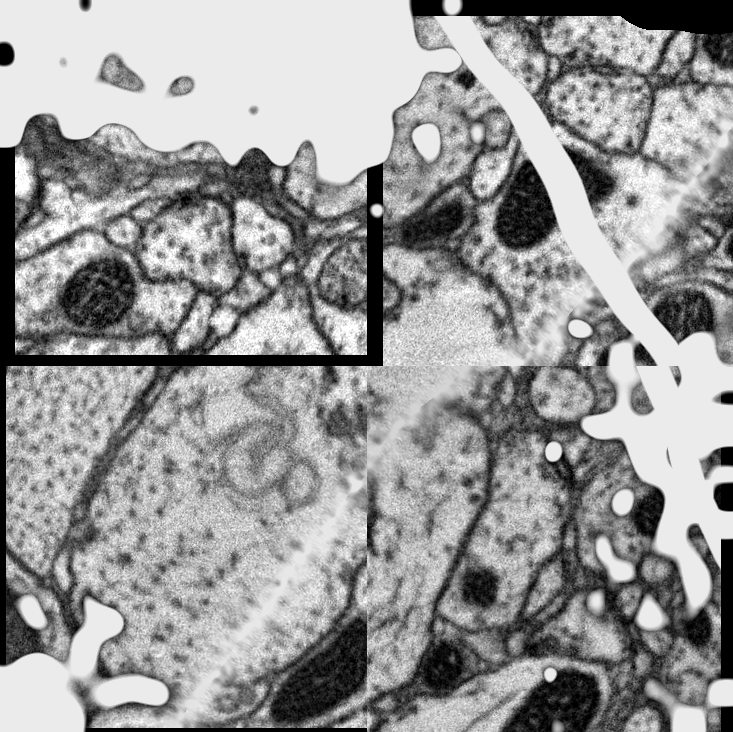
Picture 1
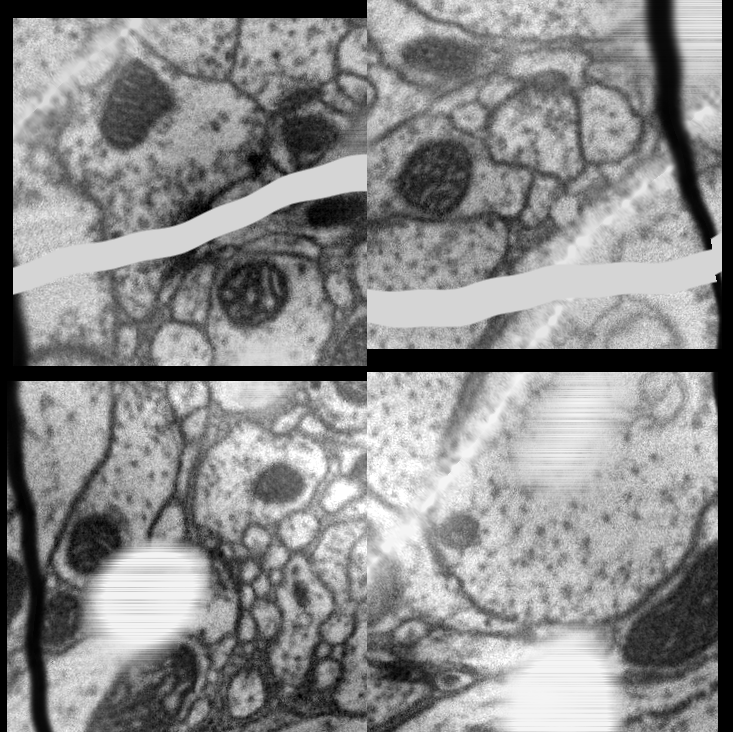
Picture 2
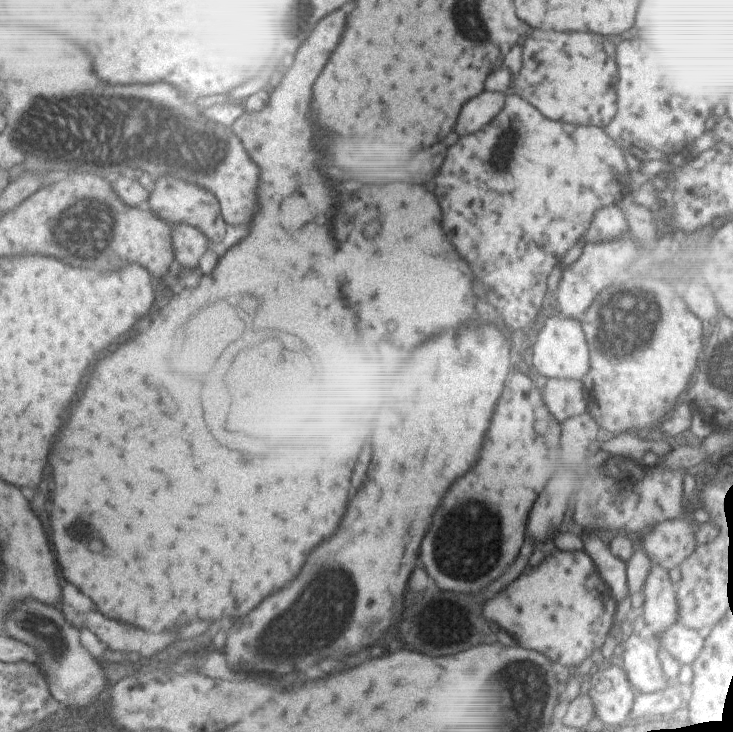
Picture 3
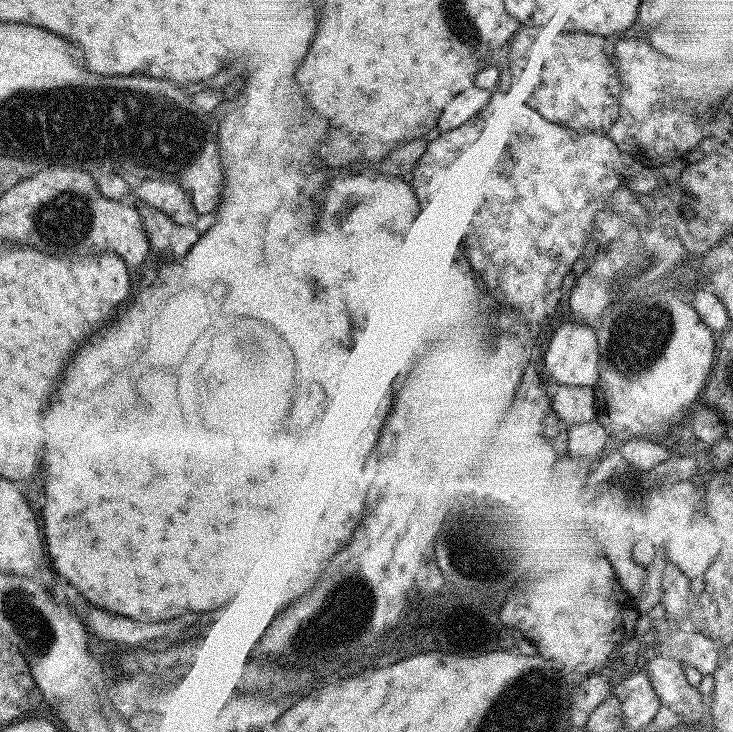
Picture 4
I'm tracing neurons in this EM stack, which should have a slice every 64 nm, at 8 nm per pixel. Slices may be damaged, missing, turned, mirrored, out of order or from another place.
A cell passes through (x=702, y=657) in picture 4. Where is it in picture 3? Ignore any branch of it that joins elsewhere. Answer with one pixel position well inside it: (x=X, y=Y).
(x=682, y=644)

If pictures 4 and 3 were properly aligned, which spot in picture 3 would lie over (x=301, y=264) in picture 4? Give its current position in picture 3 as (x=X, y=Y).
(x=334, y=279)

